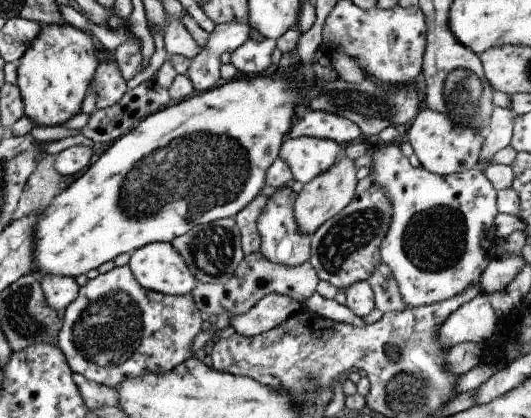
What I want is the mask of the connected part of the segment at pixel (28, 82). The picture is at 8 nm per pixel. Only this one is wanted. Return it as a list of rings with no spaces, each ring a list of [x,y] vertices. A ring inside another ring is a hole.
[[[44,24],[17,63],[24,115],[36,127],[60,126],[82,113],[82,102],[93,85],[100,62],[91,36],[70,24]]]

